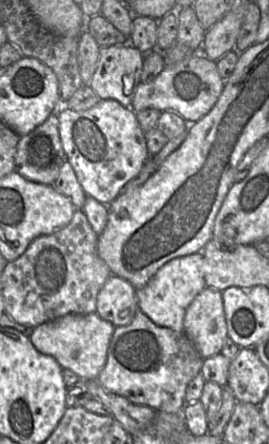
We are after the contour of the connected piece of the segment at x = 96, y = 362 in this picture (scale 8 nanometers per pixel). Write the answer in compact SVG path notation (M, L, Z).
M66 314L33 327L30 341L41 353L54 357L62 368L75 372L82 380L97 379L105 366L115 326L98 314Z

